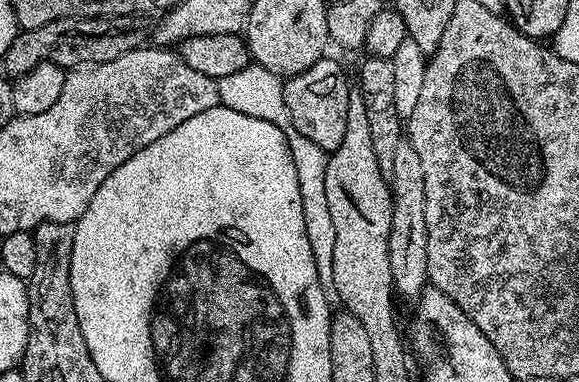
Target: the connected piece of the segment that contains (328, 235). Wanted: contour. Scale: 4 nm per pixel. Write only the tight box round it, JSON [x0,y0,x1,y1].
[216,64,335,292]

